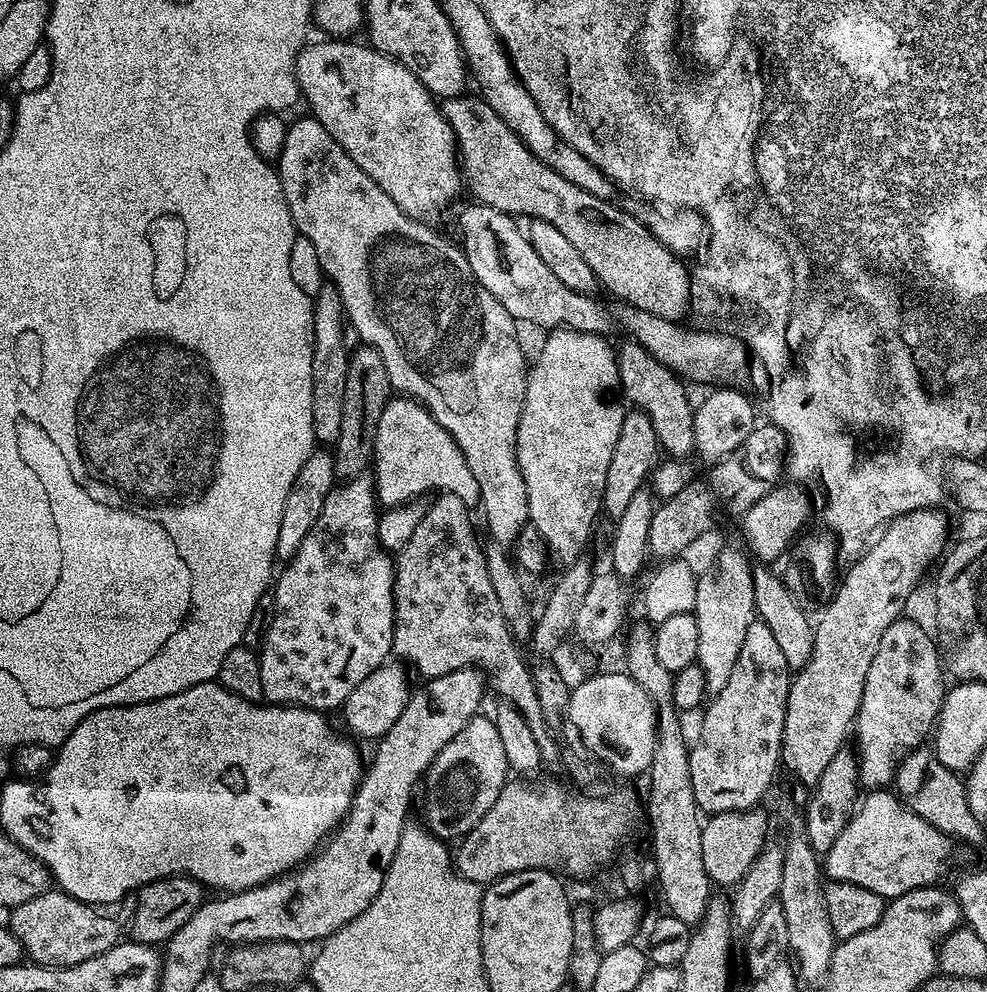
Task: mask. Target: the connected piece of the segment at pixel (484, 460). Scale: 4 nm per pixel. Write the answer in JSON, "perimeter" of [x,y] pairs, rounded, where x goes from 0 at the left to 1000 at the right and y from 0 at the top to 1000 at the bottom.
{"perimeter":[[[309,115],[305,121],[295,122],[291,126],[289,145],[286,147],[282,160],[282,172],[286,196],[292,205],[296,222],[300,226],[300,233],[303,237],[314,241],[315,247],[322,254],[325,272],[328,273],[329,279],[335,283],[347,300],[349,318],[356,334],[358,331],[369,342],[366,344],[372,350],[383,353],[387,357],[387,365],[391,365],[391,377],[395,377],[398,392],[404,398],[425,403],[431,413],[442,422],[444,429],[448,429],[460,442],[460,446],[464,446],[464,454],[468,454],[468,458],[472,462],[472,470],[476,470],[476,475],[484,486],[485,511],[490,512],[490,524],[494,527],[494,536],[498,539],[497,543],[506,549],[522,549],[529,533],[536,531],[537,528],[533,486],[529,482],[529,474],[525,470],[525,462],[523,461],[523,430],[529,421],[529,409],[535,388],[536,373],[536,368],[531,367],[531,351],[527,348],[526,341],[523,340],[525,324],[516,317],[513,308],[509,308],[509,304],[505,304],[505,300],[501,300],[501,296],[496,296],[496,292],[492,292],[492,288],[483,284],[482,277],[476,272],[474,262],[470,258],[469,249],[462,247],[461,250],[452,239],[445,238],[440,231],[434,230],[438,228],[425,222],[417,222],[410,214],[403,212],[403,208],[399,208],[399,200],[395,200],[395,196],[391,196],[391,192],[387,192],[387,188],[383,188],[379,183],[379,179],[375,179],[365,170],[363,163],[359,163],[359,159],[355,159],[355,155],[351,155],[351,151],[347,151],[347,147],[342,147],[342,143],[338,143],[336,136],[320,122],[319,117]]]}

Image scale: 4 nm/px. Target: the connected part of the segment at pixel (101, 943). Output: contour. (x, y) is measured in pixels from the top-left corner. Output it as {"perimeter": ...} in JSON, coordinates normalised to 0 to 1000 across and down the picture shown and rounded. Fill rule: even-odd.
{"perimeter":[[[60,897],[44,899],[30,909],[11,916],[10,939],[24,953],[24,959],[35,971],[47,976],[70,976],[87,966],[95,966],[123,951],[122,931],[113,923],[104,923],[92,911],[85,911]]]}

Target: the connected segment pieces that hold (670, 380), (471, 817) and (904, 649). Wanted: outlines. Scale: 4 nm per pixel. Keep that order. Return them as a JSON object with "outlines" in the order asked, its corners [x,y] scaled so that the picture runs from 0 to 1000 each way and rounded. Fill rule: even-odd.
{"outlines":[[[[634,343],[624,353],[624,368],[626,369],[628,393],[635,406],[641,412],[653,415],[663,429],[663,438],[668,451],[673,452],[681,462],[697,462],[702,459],[703,444],[703,419],[702,408],[699,407],[694,386],[671,369],[657,354],[641,343]]],[[[483,720],[464,741],[456,748],[452,748],[452,752],[448,752],[448,756],[428,783],[428,794],[430,790],[429,830],[435,839],[439,839],[451,849],[458,849],[458,846],[461,848],[463,845],[473,843],[474,838],[494,820],[496,813],[501,813],[516,782],[513,756],[509,756],[509,744],[505,744],[502,725],[494,723],[493,726],[490,720]]],[[[913,623],[894,639],[890,659],[881,667],[871,717],[865,727],[865,750],[871,772],[871,790],[879,796],[896,796],[905,789],[910,764],[941,745],[958,701],[958,677],[950,650],[932,629]]]]}

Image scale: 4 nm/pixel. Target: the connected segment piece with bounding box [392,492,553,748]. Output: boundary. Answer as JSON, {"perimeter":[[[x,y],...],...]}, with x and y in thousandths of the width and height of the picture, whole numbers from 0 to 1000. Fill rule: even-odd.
{"perimeter":[[[455,496],[445,497],[437,505],[424,534],[415,541],[415,546],[406,556],[400,557],[399,572],[399,615],[401,616],[401,630],[397,644],[397,656],[414,674],[421,673],[421,677],[429,683],[451,681],[465,673],[485,671],[487,674],[503,673],[503,685],[507,689],[507,702],[522,709],[523,715],[531,721],[533,732],[545,748],[547,754],[556,753],[560,749],[557,731],[550,723],[549,713],[545,708],[542,696],[542,685],[539,683],[536,670],[531,670],[529,662],[523,658],[524,646],[516,636],[515,627],[509,619],[509,609],[501,597],[496,587],[493,565],[490,561],[491,549],[486,548],[482,541],[482,532],[478,529],[475,509],[464,502],[464,498]]]}

